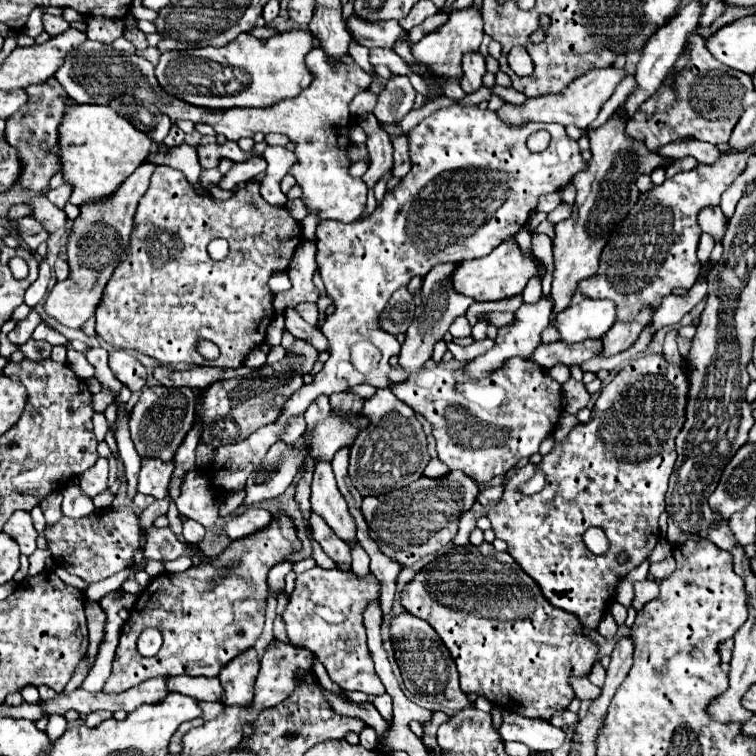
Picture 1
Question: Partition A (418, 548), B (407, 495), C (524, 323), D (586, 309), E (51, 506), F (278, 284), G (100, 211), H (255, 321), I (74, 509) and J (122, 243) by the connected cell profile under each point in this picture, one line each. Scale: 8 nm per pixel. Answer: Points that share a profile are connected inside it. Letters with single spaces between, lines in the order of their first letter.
A B
C
D
E
F
G J
H
I

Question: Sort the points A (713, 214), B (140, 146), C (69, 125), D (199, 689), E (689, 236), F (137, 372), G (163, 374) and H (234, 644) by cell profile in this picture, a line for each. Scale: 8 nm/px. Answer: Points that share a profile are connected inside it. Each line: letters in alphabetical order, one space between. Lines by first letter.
A
B C
D
E
F
G
H

